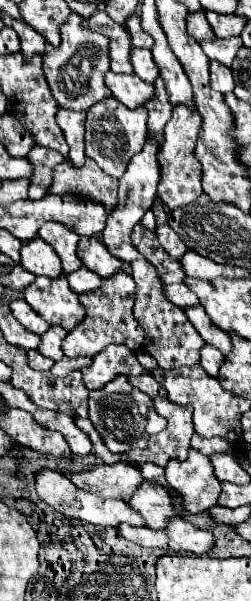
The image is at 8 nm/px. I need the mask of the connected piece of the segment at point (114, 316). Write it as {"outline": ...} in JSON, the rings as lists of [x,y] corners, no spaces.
{"outline":[[[116,272],[114,276],[104,280],[100,290],[80,294],[80,302],[86,308],[86,318],[82,324],[78,324],[78,328],[68,332],[68,336],[64,338],[64,344],[62,344],[64,354],[68,358],[76,358],[76,356],[92,358],[108,344],[124,344],[130,350],[140,350],[144,340],[144,330],[140,328],[140,324],[134,320],[134,314],[132,314],[134,292],[136,288],[134,288],[132,276],[128,276],[126,272]]]}

